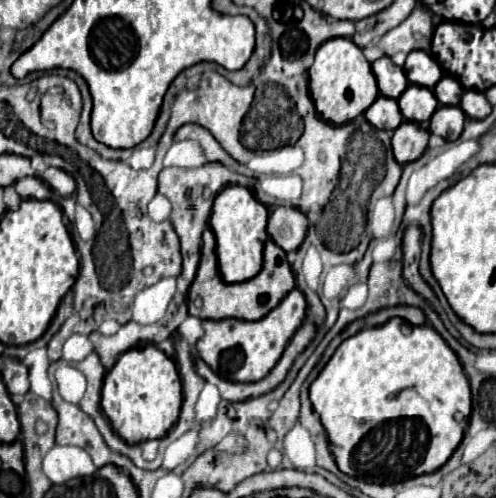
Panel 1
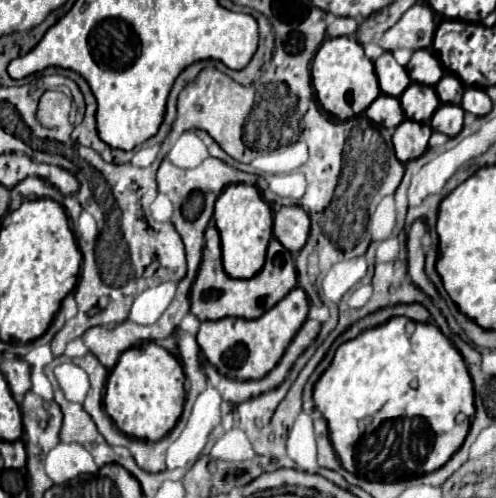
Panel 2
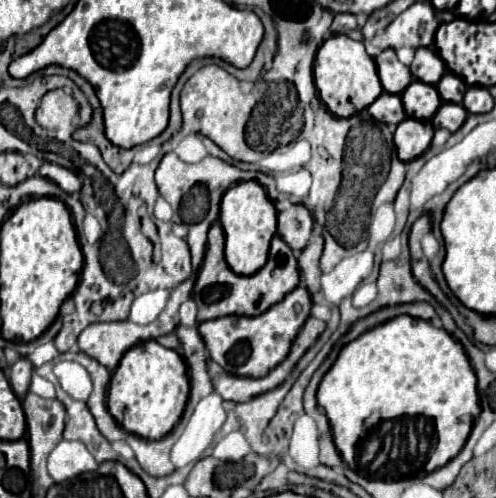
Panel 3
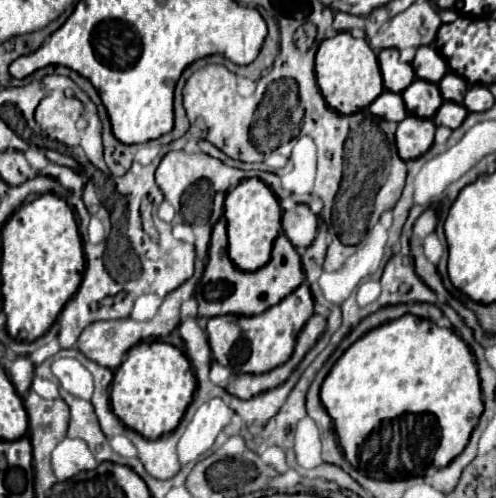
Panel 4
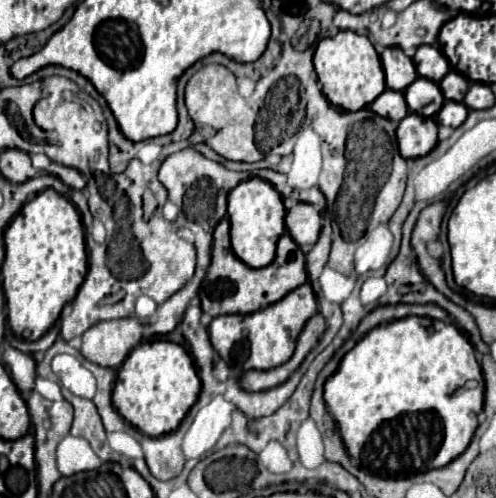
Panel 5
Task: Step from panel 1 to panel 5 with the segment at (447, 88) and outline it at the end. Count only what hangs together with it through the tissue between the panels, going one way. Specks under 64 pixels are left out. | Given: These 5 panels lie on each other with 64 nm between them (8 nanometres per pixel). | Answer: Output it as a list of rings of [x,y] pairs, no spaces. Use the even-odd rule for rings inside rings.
[[[450,70],[444,80],[440,80],[440,88],[444,92],[446,100],[454,100],[454,102],[462,102],[464,100],[464,92],[468,92],[468,78],[460,76],[460,72]]]

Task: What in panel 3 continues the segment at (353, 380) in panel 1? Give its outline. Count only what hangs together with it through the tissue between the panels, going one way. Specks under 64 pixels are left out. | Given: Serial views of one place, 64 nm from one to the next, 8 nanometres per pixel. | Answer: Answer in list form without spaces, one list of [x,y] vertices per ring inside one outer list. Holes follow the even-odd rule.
[[[398,316],[394,320],[388,320],[380,326],[364,332],[354,342],[346,344],[342,348],[342,352],[338,354],[336,362],[332,364],[332,368],[322,378],[316,398],[318,398],[318,404],[324,408],[328,420],[330,420],[334,444],[336,444],[338,452],[342,454],[344,462],[352,470],[356,470],[360,476],[370,478],[370,480],[402,480],[406,476],[418,476],[418,474],[426,474],[426,472],[434,472],[434,470],[442,468],[446,462],[450,462],[462,450],[462,446],[466,444],[466,438],[472,430],[474,418],[480,414],[476,374],[474,374],[474,368],[468,360],[468,354],[464,352],[464,346],[458,340],[454,340],[444,328],[436,328],[428,320],[420,320],[420,318],[412,318],[412,316]]]

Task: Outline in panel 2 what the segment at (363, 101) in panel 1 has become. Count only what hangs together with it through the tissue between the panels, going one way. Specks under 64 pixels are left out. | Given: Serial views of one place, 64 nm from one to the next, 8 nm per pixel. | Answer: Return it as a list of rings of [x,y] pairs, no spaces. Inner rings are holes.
[[[348,36],[328,38],[320,46],[312,62],[312,86],[320,106],[336,120],[358,116],[368,108],[368,104],[372,104],[372,100],[376,100],[376,96],[382,94],[374,72],[374,62],[368,60],[362,46]]]

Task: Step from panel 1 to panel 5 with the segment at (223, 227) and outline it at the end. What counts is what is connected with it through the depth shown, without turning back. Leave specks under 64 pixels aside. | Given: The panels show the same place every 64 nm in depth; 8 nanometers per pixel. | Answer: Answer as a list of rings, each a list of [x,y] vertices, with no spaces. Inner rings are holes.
[[[256,176],[246,182],[240,182],[228,194],[228,216],[230,216],[230,238],[236,256],[252,268],[268,266],[274,260],[278,238],[286,232],[284,226],[286,208],[280,192],[276,192],[276,188],[268,180]]]

